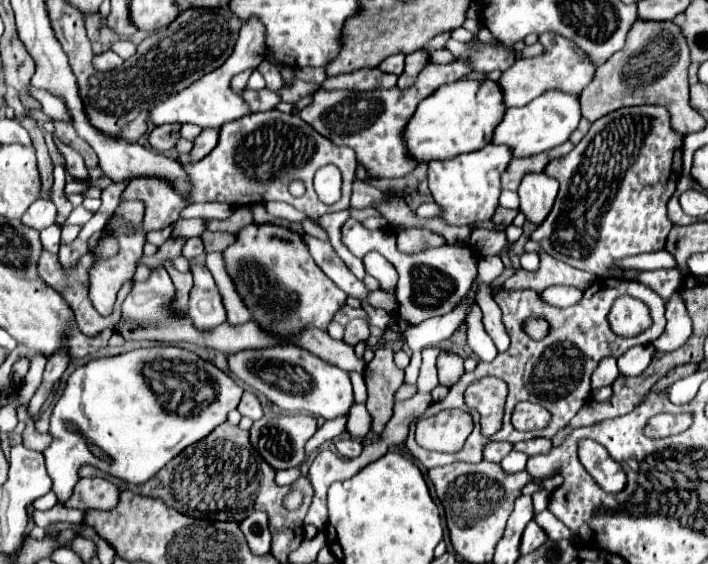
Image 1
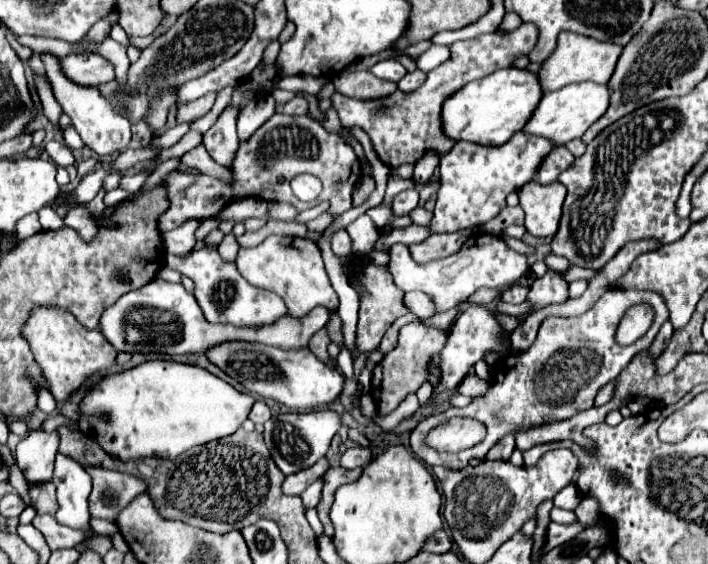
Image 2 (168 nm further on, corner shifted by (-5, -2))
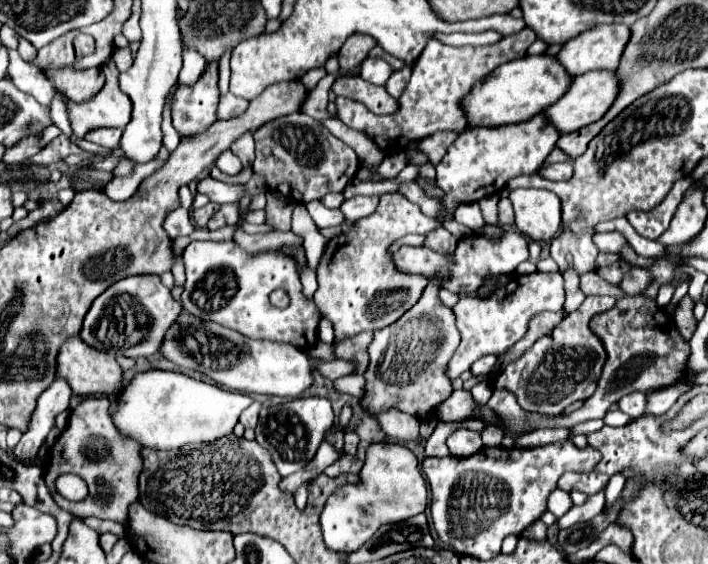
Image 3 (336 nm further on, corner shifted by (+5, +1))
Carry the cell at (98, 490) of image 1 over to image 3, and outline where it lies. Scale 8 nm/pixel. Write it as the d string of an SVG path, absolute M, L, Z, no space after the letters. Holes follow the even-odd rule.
M88 397L84 399L68 419L68 427L62 431L58 441L48 449L44 463L44 479L52 489L58 475L76 473L88 483L90 495L80 503L70 503L52 491L54 501L78 515L78 517L98 517L124 523L128 519L128 507L138 499L138 475L142 471L142 445L120 435L110 417L110 399L108 397ZM86 451L92 451L94 457L86 457Z

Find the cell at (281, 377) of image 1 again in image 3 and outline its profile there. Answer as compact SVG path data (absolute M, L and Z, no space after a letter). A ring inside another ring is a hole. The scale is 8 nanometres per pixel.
M182 311L176 325L168 329L160 353L174 365L188 371L200 371L230 391L298 399L302 391L312 385L312 363L306 351L290 343L250 339L212 321L200 321L200 317L192 317L186 311Z

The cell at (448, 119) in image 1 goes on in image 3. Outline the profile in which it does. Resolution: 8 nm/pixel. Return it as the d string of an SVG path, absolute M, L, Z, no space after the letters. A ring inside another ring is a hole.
M528 55L500 65L492 75L476 83L462 105L472 127L520 123L542 113L548 105L554 105L568 91L570 83L572 77L554 55Z

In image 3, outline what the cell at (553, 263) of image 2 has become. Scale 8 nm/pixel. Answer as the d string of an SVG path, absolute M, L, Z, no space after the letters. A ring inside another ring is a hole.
M572 269L566 271L564 281L566 281L566 307L564 307L564 311L570 313L584 301L586 295L580 291L580 277Z

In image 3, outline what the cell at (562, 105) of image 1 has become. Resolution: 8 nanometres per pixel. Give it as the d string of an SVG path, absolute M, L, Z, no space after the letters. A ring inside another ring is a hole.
M588 71L584 75L574 77L568 93L560 101L556 101L552 107L548 107L544 115L550 119L550 123L558 131L570 133L604 117L604 113L614 105L618 95L620 95L620 79L616 71Z

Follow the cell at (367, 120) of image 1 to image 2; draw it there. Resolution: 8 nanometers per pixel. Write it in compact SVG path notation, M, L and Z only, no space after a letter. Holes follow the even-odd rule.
M522 24L520 28L500 34L484 34L474 40L466 42L456 42L450 46L452 56L430 70L426 74L426 82L414 90L414 92L402 92L396 90L394 94L378 100L358 100L358 98L348 98L344 94L334 92L332 94L332 106L338 112L340 124L342 124L342 134L352 136L350 128L360 126L372 140L372 148L378 154L378 158L388 166L388 168L398 168L402 164L416 164L426 152L436 152L440 158L456 144L442 136L442 126L440 126L440 110L442 102L456 90L460 90L464 84L472 80L480 80L500 68L508 68L512 64L512 58L516 54L528 54L532 46L536 44L538 30L534 24Z

